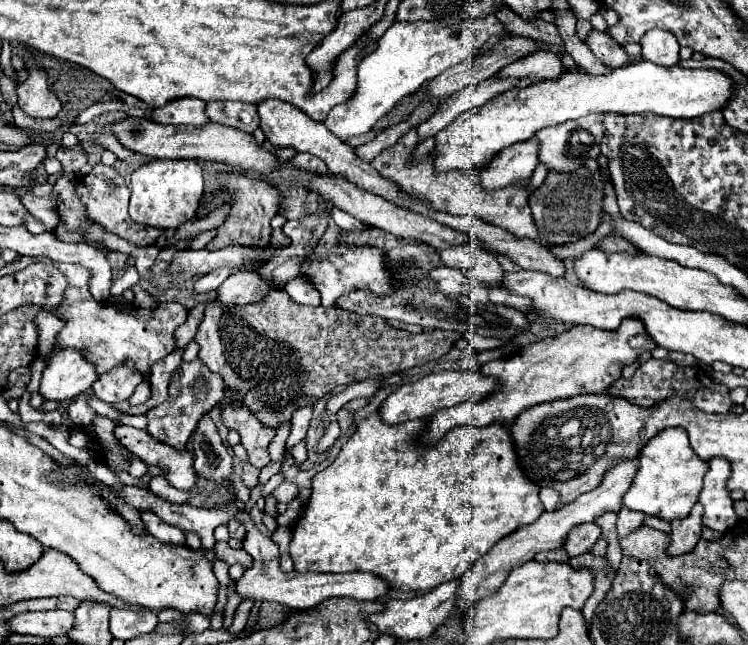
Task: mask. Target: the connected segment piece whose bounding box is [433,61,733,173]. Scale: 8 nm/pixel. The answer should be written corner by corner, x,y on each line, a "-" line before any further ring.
639,61
621,69
613,69
607,75
565,71
559,79
541,81
525,89
505,91
489,103
461,113
451,125
435,135
433,167
437,173
471,171
479,163
493,161
505,147
531,139
541,127
559,125
591,113
615,111
631,115
651,111
675,119
697,117
723,109
731,93
731,79
717,69
683,69
679,65
661,67
649,61

